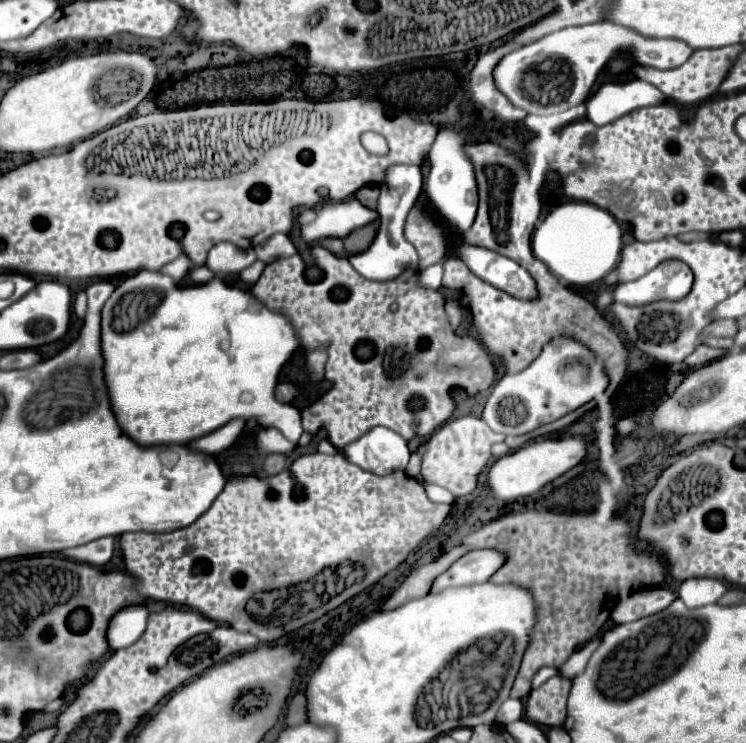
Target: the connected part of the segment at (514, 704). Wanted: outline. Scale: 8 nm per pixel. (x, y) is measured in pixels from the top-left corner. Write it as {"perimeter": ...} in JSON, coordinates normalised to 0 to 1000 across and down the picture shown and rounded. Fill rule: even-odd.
{"perimeter":[[[681,939],[681,942],[670,950],[670,956],[668,956],[668,961],[665,961],[665,972],[670,972],[670,974],[692,972],[692,969],[700,966],[700,956],[702,956],[702,950],[700,950],[697,942]]]}

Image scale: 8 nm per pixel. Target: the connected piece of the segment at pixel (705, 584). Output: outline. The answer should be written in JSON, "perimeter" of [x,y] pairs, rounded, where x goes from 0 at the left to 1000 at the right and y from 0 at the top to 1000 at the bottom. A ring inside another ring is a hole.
{"perimeter":[[[922,778],[912,786],[909,805],[922,818],[938,818],[946,813],[962,810],[962,805],[973,797],[973,786],[957,778]]]}

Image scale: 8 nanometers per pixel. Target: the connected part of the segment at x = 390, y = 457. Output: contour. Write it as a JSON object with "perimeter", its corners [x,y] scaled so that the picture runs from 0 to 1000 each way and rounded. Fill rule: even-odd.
{"perimeter":[[[512,573],[488,584],[483,592],[477,592],[477,598],[466,598],[461,611],[472,624],[504,641],[542,633],[550,619],[544,592]]]}

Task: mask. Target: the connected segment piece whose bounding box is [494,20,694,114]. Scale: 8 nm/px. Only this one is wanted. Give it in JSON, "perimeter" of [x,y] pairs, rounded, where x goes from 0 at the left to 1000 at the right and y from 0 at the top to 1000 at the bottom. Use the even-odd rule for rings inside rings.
{"perimeter":[[[799,30],[799,32],[786,32],[786,35],[767,35],[767,38],[753,38],[748,43],[740,43],[681,75],[676,75],[676,81],[670,81],[668,92],[662,94],[662,105],[668,118],[681,129],[681,135],[694,143],[694,145],[705,145],[708,153],[743,153],[743,151],[753,151],[761,148],[767,143],[780,140],[788,127],[794,124],[794,116],[799,110],[799,102],[807,92],[812,92],[815,83],[820,83],[823,78],[834,75],[842,78],[858,89],[874,89],[874,92],[909,92],[914,89],[925,75],[928,75],[928,65],[906,51],[866,51],[861,46],[855,46],[847,38],[823,32],[823,30]],[[735,81],[743,83],[753,83],[764,89],[764,105],[761,113],[745,113],[743,118],[743,132],[740,127],[727,129],[729,135],[735,135],[732,140],[724,137],[721,132],[713,132],[702,116],[702,105],[710,94],[724,92],[727,86],[732,86]]]}

